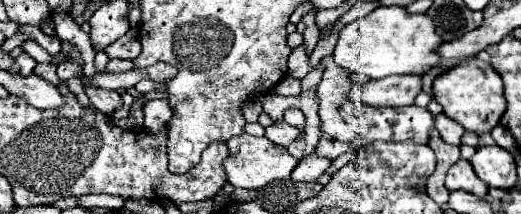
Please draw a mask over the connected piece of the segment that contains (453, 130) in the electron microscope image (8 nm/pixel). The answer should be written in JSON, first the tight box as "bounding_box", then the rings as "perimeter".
{"bounding_box":[434,113,464,145],"perimeter":[[[440,113],[434,121],[436,121],[436,129],[440,131],[440,137],[446,143],[460,145],[460,137],[464,133],[464,127],[460,127],[460,123],[456,123],[454,119],[448,119],[444,113]]]}

